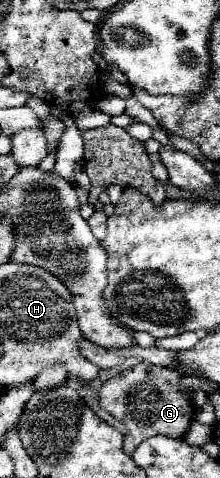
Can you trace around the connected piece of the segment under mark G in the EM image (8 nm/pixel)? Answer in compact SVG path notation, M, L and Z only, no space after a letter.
M139 362L137 366L109 378L99 390L99 404L103 410L113 414L117 420L125 422L127 436L123 450L133 454L133 450L153 436L183 438L195 416L195 406L191 390L181 390L181 374L171 368L161 368L149 362Z

